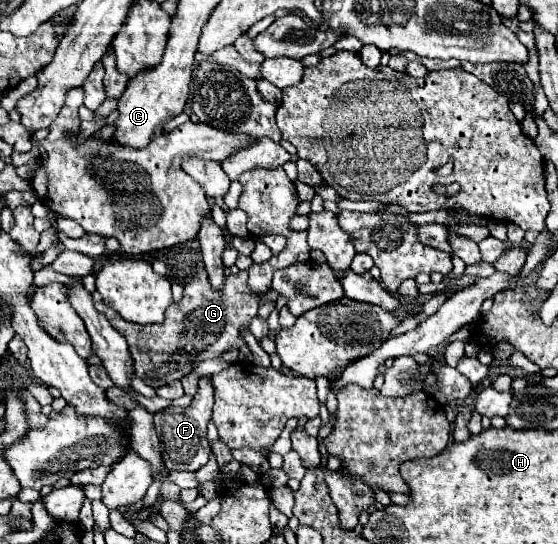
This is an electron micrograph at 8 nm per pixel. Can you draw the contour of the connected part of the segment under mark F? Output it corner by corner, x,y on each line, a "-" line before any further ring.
210,375
198,377
198,391
194,395
194,401
188,407
168,407
154,415
154,425
160,437
160,449
164,465
170,471
196,471
202,465
208,463
210,457
210,443
206,439
206,425
212,417
212,405
214,405
214,385
210,381

